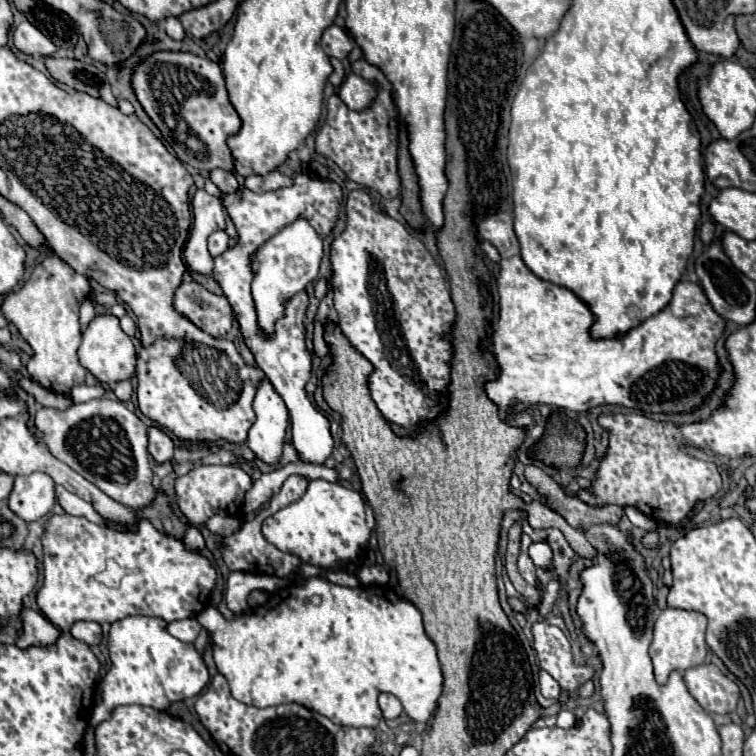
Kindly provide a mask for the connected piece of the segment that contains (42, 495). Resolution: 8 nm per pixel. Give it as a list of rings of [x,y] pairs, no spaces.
[[[30,473],[14,479],[14,489],[10,493],[10,509],[22,517],[26,523],[32,523],[54,505],[54,479],[46,473]]]

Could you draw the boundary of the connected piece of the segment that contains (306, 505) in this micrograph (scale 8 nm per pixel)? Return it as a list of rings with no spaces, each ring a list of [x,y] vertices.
[[[318,479],[310,481],[308,491],[302,499],[268,517],[262,525],[262,533],[280,551],[292,553],[306,563],[332,569],[338,563],[350,561],[348,573],[356,573],[358,561],[366,551],[372,527],[372,509],[358,491],[344,487],[340,483]]]

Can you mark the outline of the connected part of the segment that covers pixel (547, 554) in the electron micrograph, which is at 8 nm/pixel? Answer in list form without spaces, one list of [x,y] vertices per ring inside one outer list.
[[[540,541],[540,543],[532,543],[532,545],[530,545],[530,549],[528,549],[528,555],[536,567],[544,567],[544,569],[550,569],[552,551],[550,551],[550,545],[548,545],[546,541]]]

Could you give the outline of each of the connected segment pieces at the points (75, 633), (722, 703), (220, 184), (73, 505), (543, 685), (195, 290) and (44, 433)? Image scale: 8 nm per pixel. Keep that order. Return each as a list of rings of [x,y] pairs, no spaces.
[[[78,621],[72,625],[70,629],[72,637],[86,643],[86,645],[98,645],[102,641],[102,629],[98,623],[92,623],[92,621]]]
[[[712,663],[688,669],[684,673],[684,683],[690,695],[708,713],[726,715],[736,709],[736,703],[740,699],[740,689],[736,687],[736,683],[726,679],[722,671]]]
[[[212,169],[210,171],[210,179],[214,181],[214,185],[222,191],[222,193],[234,193],[238,189],[238,181],[236,175],[232,171],[224,171],[224,169]]]
[[[56,487],[56,497],[58,497],[58,501],[60,501],[60,505],[64,507],[66,513],[86,517],[88,521],[92,521],[92,523],[96,523],[96,525],[106,525],[106,519],[100,517],[100,515],[96,513],[96,509],[94,509],[90,503],[82,501],[78,495],[74,495],[74,493],[70,493],[70,491],[62,489],[62,487]]]
[[[540,671],[540,689],[546,699],[558,699],[558,695],[560,695],[558,681],[554,681],[554,677],[548,675],[546,671]]]
[[[182,281],[174,291],[172,307],[178,315],[192,321],[198,329],[212,337],[226,337],[232,327],[232,307],[224,295],[206,291],[196,281]]]
[[[92,399],[72,405],[66,411],[44,407],[34,415],[34,427],[54,457],[70,465],[108,497],[134,509],[144,509],[154,503],[158,491],[152,485],[154,475],[146,451],[146,425],[122,401]]]

